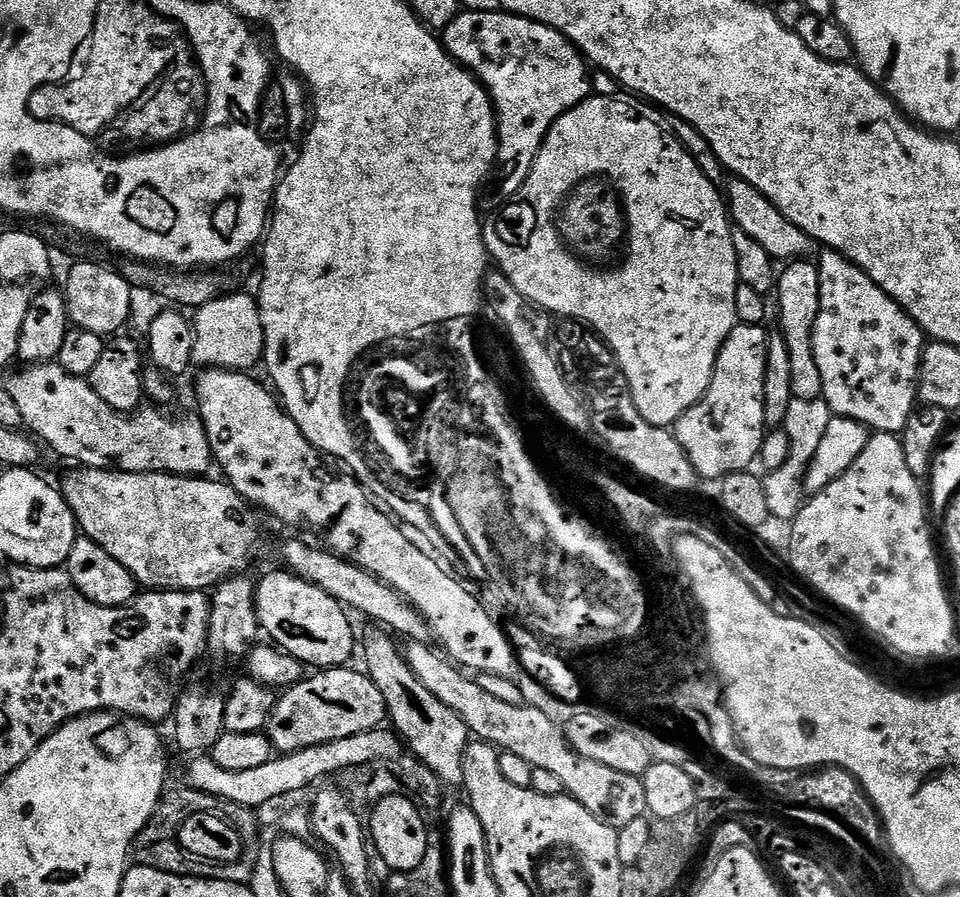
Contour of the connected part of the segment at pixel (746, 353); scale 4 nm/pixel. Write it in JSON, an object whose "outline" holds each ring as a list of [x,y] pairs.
{"outline":[[[737,323],[734,330],[730,330],[730,334],[726,338],[726,342],[721,346],[720,353],[716,356],[716,369],[712,375],[712,381],[708,387],[708,393],[702,397],[694,406],[690,406],[690,410],[686,410],[680,419],[676,421],[674,425],[674,431],[676,434],[676,441],[684,447],[685,454],[690,458],[690,462],[696,467],[697,477],[703,478],[704,476],[712,482],[719,481],[721,476],[729,476],[735,472],[743,472],[753,467],[752,463],[757,463],[760,447],[766,443],[766,425],[764,422],[764,383],[766,382],[766,358],[768,357],[768,338],[770,335],[767,327],[758,324],[742,324]]]}

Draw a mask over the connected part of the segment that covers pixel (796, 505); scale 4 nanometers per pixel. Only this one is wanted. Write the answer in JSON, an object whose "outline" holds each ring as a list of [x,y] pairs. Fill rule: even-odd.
{"outline":[[[797,400],[790,402],[790,410],[786,410],[786,418],[782,425],[782,432],[788,435],[786,439],[786,455],[780,462],[779,468],[773,468],[763,477],[766,490],[766,506],[769,517],[773,521],[785,520],[791,522],[796,519],[805,499],[804,475],[810,466],[819,443],[826,435],[826,426],[830,426],[834,413],[823,400]]]}

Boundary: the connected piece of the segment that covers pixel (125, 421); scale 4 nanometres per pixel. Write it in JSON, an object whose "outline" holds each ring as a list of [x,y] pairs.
{"outline":[[[58,362],[38,364],[28,370],[26,376],[9,375],[6,387],[10,398],[22,410],[23,427],[37,441],[49,444],[60,456],[68,460],[77,460],[77,465],[85,469],[98,468],[117,472],[169,472],[171,476],[190,476],[204,478],[214,468],[212,447],[199,415],[167,416],[159,412],[159,407],[141,406],[135,412],[116,412],[92,389],[91,383],[83,376],[70,374]]]}

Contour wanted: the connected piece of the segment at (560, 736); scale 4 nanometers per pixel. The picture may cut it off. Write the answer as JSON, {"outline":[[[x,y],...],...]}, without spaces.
{"outline":[[[420,638],[409,639],[405,643],[408,645],[403,645],[402,648],[404,660],[410,666],[410,670],[414,670],[418,682],[422,682],[422,686],[426,686],[426,690],[430,690],[430,694],[434,694],[434,698],[438,698],[438,702],[450,706],[450,710],[454,710],[454,714],[458,714],[458,718],[462,718],[462,722],[475,739],[483,740],[485,744],[495,744],[500,752],[518,754],[518,758],[530,762],[533,769],[550,770],[550,774],[555,774],[561,780],[567,795],[582,802],[582,806],[586,806],[586,810],[590,810],[590,814],[594,814],[600,820],[605,820],[607,824],[619,826],[626,822],[634,822],[634,818],[644,816],[648,812],[644,781],[641,777],[622,774],[618,770],[610,770],[610,766],[604,766],[602,762],[594,762],[580,756],[569,746],[565,729],[550,718],[546,718],[546,714],[542,714],[542,710],[534,710],[529,704],[523,702],[511,704],[508,700],[499,700],[492,692],[484,692],[483,686],[476,681],[479,679],[473,678],[467,671],[461,670],[457,665],[449,662],[431,643],[428,645],[423,644],[424,642]]]}

